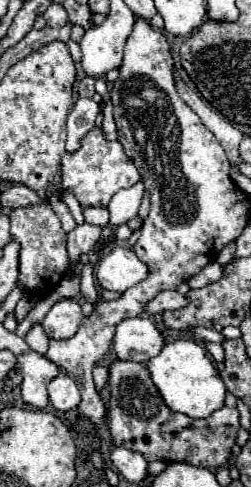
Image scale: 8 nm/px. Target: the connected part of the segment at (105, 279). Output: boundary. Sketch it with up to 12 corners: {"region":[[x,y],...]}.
{"region":[[126,245],[100,257],[100,287],[118,293],[140,283],[148,267]]}

